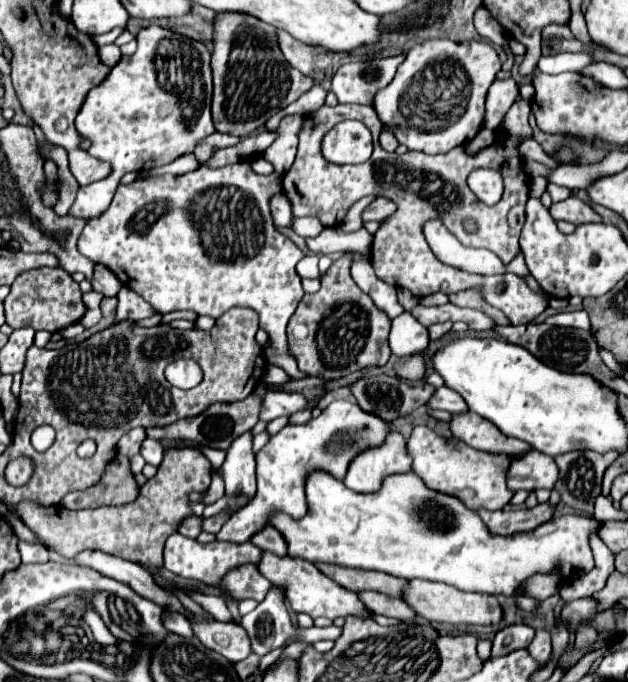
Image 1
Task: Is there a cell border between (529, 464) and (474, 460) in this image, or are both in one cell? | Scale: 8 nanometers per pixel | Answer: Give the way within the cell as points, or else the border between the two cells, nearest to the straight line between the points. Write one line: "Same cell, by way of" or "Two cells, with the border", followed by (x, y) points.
Two cells, with the border (512, 457), (511, 461), (509, 462), (508, 468), (506, 469), (505, 476), (508, 489), (512, 491), (513, 494)

